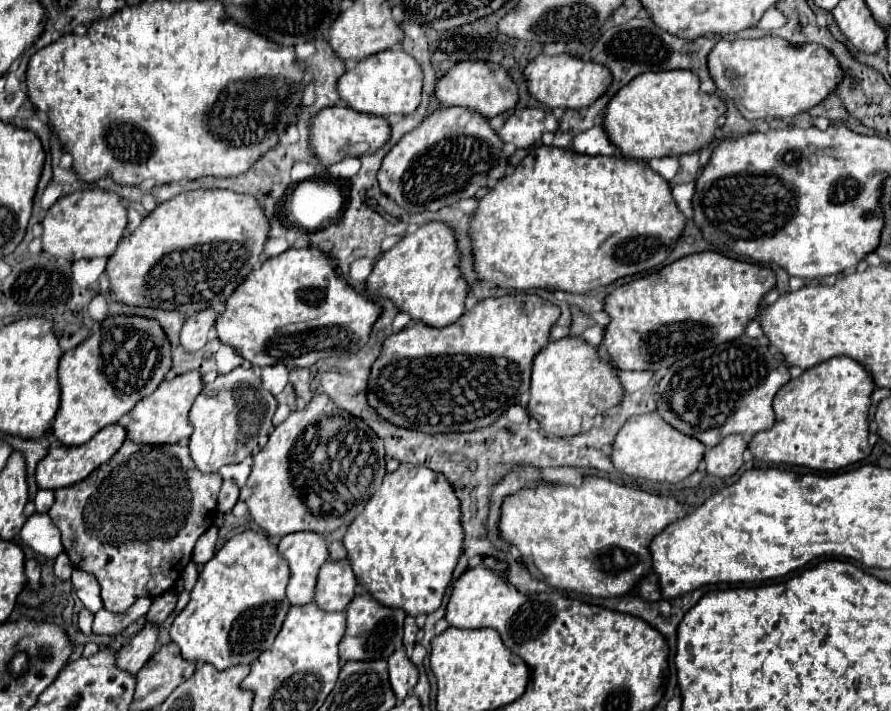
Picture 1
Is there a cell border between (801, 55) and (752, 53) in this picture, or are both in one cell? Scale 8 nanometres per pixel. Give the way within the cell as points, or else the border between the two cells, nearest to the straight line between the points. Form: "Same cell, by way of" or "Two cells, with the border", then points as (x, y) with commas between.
Same cell, by way of (773, 65)

